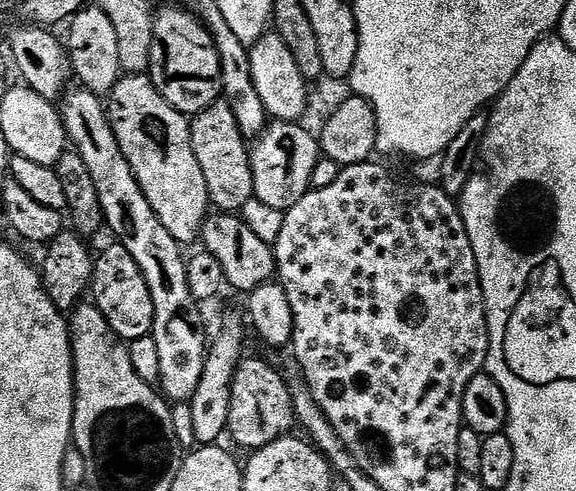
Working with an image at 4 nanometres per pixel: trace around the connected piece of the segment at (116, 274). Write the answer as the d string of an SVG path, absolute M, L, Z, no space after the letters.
M123 243L111 246L102 257L100 254L96 258L91 293L97 296L96 309L107 319L107 323L111 323L122 341L132 343L152 334L157 318L155 297L139 263Z

